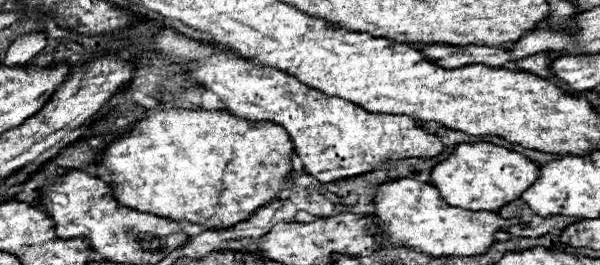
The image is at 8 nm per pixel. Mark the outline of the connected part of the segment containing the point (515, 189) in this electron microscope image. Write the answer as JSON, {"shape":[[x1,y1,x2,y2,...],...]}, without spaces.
{"shape":[[490,141,460,143,456,149,430,171,430,183,440,195,454,207,472,211,498,211,508,201,514,201,526,191,538,177,538,165,528,157,494,145]]}

